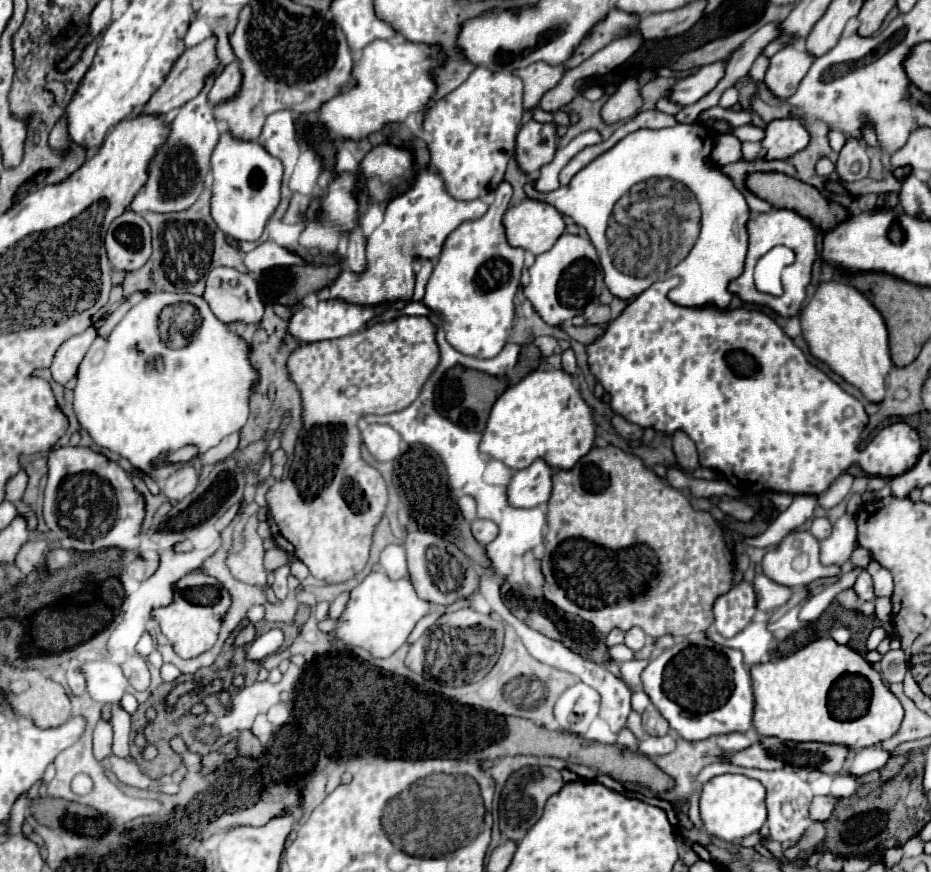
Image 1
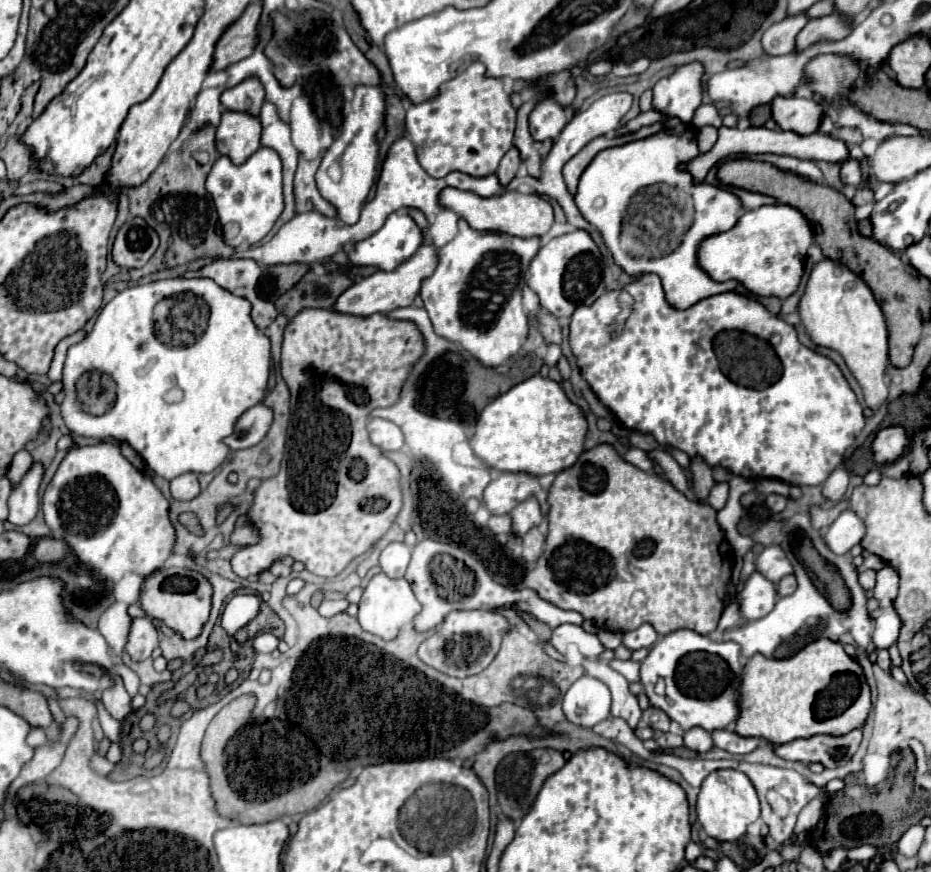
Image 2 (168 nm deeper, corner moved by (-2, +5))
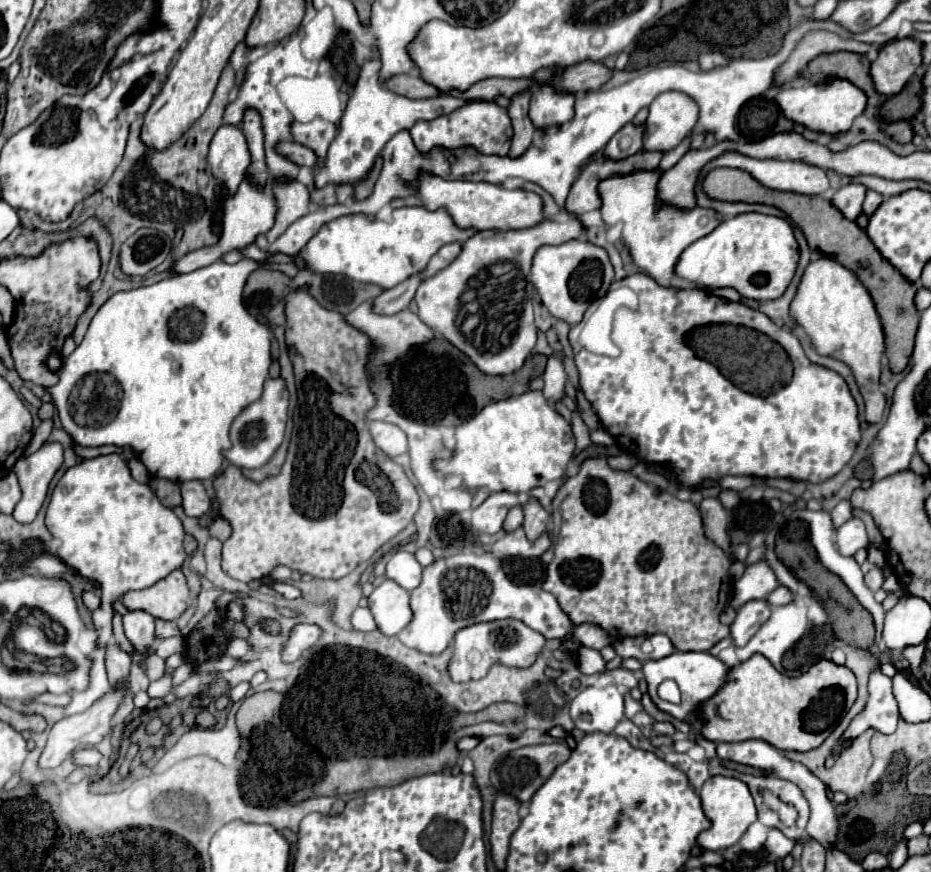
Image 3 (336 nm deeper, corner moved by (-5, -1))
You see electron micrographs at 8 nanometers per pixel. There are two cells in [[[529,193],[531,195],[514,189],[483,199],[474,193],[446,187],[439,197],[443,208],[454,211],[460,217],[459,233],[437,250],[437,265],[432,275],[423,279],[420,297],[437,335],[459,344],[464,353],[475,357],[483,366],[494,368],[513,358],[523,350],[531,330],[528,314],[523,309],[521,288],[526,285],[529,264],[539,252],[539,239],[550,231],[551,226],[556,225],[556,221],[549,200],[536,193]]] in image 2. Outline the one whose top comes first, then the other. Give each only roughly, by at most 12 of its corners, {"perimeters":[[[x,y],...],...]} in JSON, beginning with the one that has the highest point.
{"perimeters":[[[446,187],[443,208],[477,231],[542,238],[547,198],[514,189],[483,199]],[[459,218],[420,297],[437,335],[494,368],[531,327],[540,237]]]}

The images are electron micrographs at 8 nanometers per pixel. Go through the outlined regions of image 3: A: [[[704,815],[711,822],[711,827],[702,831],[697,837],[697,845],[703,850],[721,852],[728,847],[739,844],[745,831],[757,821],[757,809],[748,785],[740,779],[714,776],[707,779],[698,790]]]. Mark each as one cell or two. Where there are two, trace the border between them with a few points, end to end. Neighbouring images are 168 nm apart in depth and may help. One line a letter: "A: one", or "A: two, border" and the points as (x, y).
A: one

